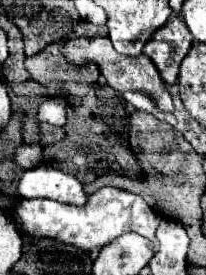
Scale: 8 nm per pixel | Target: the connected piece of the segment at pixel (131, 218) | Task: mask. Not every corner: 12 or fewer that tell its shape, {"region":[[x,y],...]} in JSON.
{"region":[[102,187],[74,207],[16,205],[22,231],[82,251],[126,231],[150,241],[162,221],[130,191]]}

